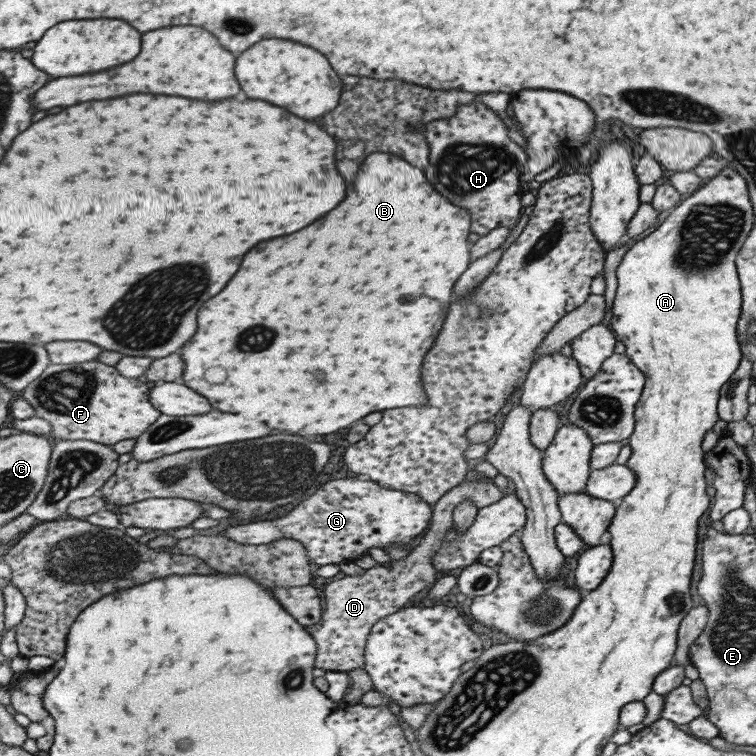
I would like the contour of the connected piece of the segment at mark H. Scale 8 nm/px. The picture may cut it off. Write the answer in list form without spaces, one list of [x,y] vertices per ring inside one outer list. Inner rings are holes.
[[[476,102],[460,105],[450,118],[433,120],[426,124],[425,137],[428,141],[430,164],[424,170],[426,178],[434,184],[436,192],[448,198],[452,204],[470,210],[472,214],[472,232],[484,236],[495,228],[513,228],[525,213],[522,208],[522,176],[521,168],[527,161],[526,151],[514,143],[508,135],[507,123],[494,110]]]

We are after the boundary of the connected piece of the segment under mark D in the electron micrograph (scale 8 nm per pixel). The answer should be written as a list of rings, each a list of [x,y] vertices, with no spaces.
[[[483,479],[465,481],[451,488],[438,502],[433,504],[433,513],[428,533],[408,557],[392,561],[391,567],[375,565],[364,574],[334,580],[324,588],[326,608],[320,620],[306,630],[314,637],[317,644],[314,667],[326,671],[350,672],[364,667],[364,654],[371,628],[379,620],[411,604],[411,599],[420,591],[435,582],[437,570],[434,568],[434,556],[442,548],[442,542],[452,530],[453,510],[465,500],[472,501],[478,508],[494,504],[505,495],[505,490],[495,484],[483,482]]]

